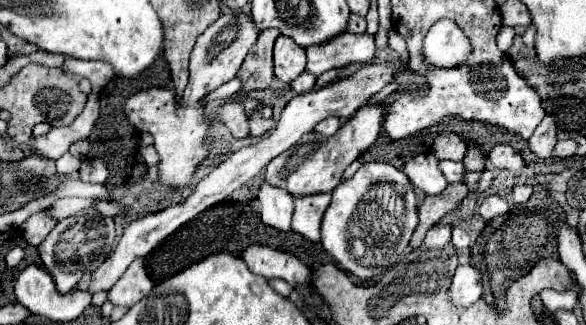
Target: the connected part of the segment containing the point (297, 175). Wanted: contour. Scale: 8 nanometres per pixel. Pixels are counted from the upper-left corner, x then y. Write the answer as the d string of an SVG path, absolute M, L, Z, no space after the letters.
M370 101L362 105L348 121L344 121L336 135L324 137L316 131L306 133L296 145L292 145L292 149L284 151L280 157L268 163L264 179L270 185L288 189L292 195L330 193L342 181L342 173L346 171L346 167L378 139L386 111L388 105L384 105L382 101Z

